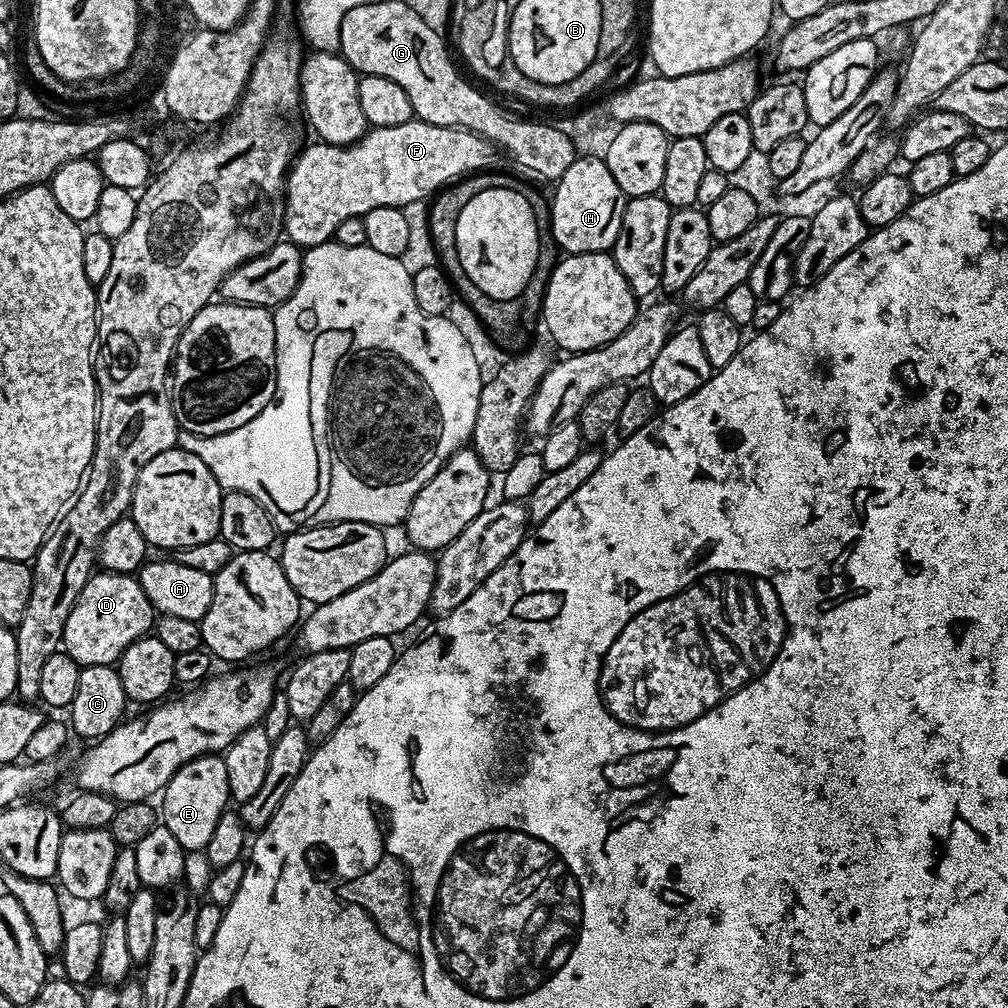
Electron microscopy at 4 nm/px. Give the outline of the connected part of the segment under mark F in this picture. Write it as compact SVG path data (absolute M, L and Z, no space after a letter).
M415 118L402 122L402 126L369 127L361 140L346 146L315 143L299 149L289 167L284 189L283 235L301 250L329 243L335 237L338 225L346 222L346 218L364 217L370 210L378 210L378 206L404 208L419 200L427 201L457 178L483 173L493 167L491 164L502 160L495 144L470 130L443 128Z

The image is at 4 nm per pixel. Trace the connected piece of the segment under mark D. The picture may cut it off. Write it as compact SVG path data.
M96 570L89 576L86 586L82 586L70 610L70 618L66 618L62 648L74 662L86 668L115 665L126 646L153 631L157 619L158 613L135 575Z

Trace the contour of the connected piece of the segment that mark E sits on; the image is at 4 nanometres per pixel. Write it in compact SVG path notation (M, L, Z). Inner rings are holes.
M223 755L199 756L186 762L186 766L178 769L174 778L170 778L164 787L162 799L164 801L158 804L162 827L170 830L174 838L178 838L185 853L207 849L210 838L214 835L214 826L218 826L218 818L222 818L230 804Z

